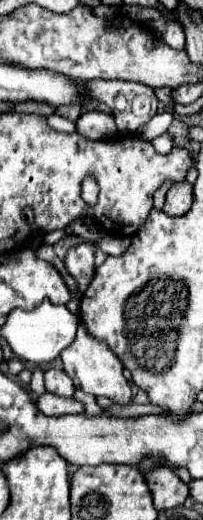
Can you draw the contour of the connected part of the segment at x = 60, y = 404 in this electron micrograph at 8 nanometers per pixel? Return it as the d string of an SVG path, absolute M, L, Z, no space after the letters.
M49 392L39 396L37 406L47 416L65 416L65 414L83 414L85 412L83 402L75 400L73 396L63 398L63 396L55 396L55 394L49 394Z

